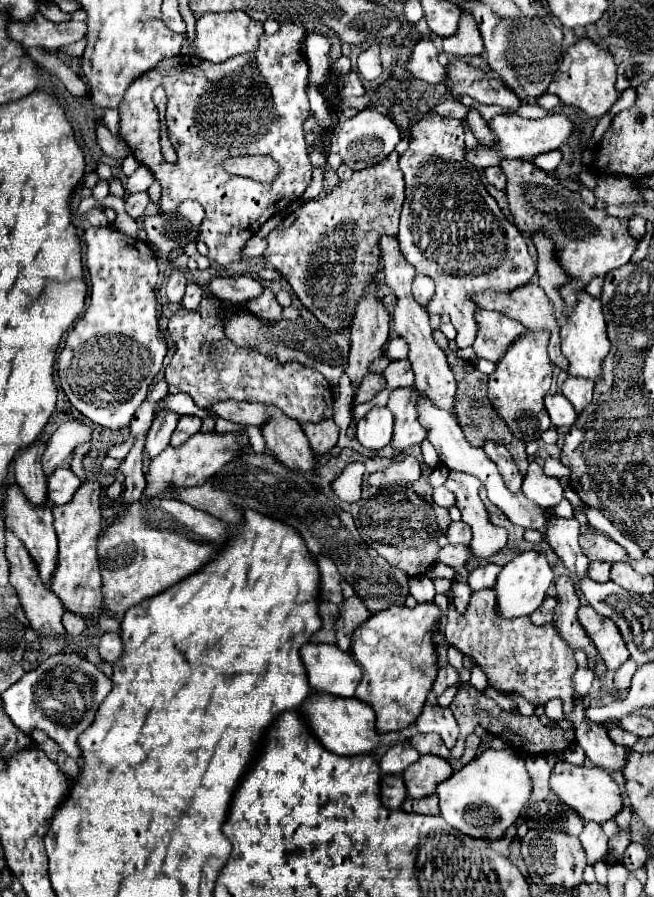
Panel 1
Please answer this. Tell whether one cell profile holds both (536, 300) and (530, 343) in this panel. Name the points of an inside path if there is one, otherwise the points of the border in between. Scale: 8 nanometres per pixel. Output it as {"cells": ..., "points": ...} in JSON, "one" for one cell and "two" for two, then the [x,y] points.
{"cells":"two","points":[[526,330],[539,331],[542,329],[547,329],[549,331],[550,342],[548,345],[548,353],[550,356],[550,361],[552,362],[554,368]]}

